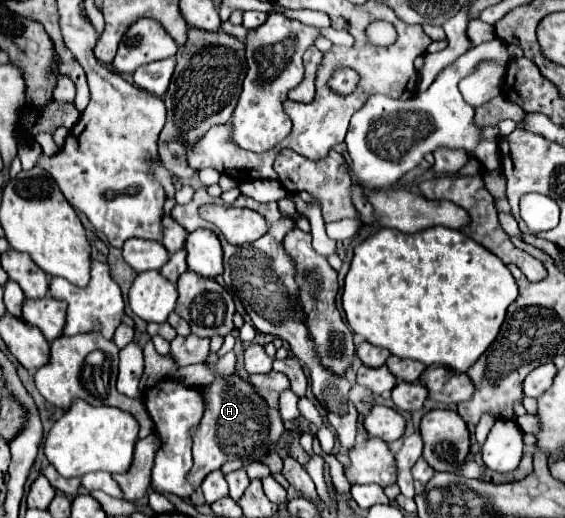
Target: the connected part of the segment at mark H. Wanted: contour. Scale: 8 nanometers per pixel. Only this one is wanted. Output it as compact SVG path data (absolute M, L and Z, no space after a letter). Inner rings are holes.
M238 375L232 377L232 385L224 379L216 379L216 383L204 387L202 393L206 411L194 435L194 467L188 473L188 481L196 489L210 471L220 469L226 461L232 461L238 455L242 455L242 459L250 457L250 461L260 461L270 449L276 447L284 433L280 413L270 409L254 387L248 381L242 381Z

